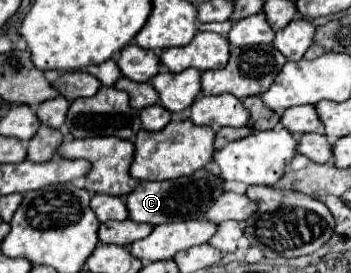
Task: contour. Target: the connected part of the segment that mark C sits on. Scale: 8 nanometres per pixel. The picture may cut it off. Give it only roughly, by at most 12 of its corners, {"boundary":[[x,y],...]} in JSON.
{"boundary":[[217,174],[141,182],[129,220],[163,224],[203,218],[223,192]]}

